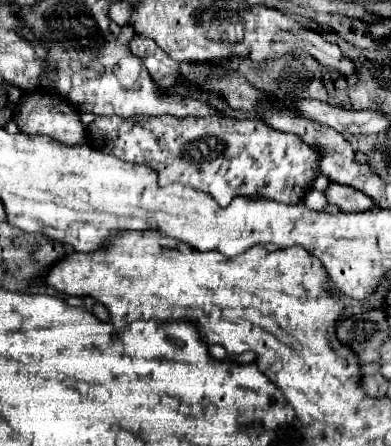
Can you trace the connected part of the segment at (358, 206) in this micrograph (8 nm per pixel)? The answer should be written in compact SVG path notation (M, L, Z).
M330 182L330 186L326 188L324 194L328 198L328 204L334 204L344 212L364 212L374 206L366 194L350 188L350 186L344 186L344 184Z

